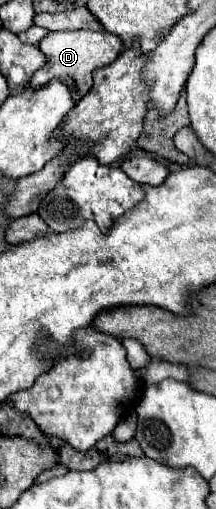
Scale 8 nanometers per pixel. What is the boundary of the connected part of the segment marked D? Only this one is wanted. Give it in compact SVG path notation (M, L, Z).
M67 30L67 32L49 32L41 44L41 52L47 56L47 64L37 70L31 78L31 86L39 88L51 80L65 80L71 92L75 92L75 100L81 100L93 86L93 72L97 68L109 66L121 52L123 42L119 36L111 32L93 32L93 30Z

